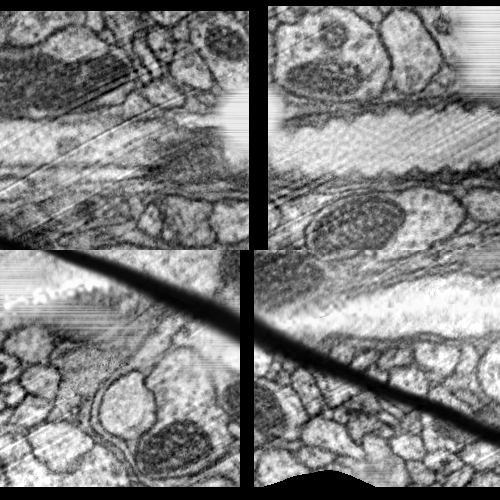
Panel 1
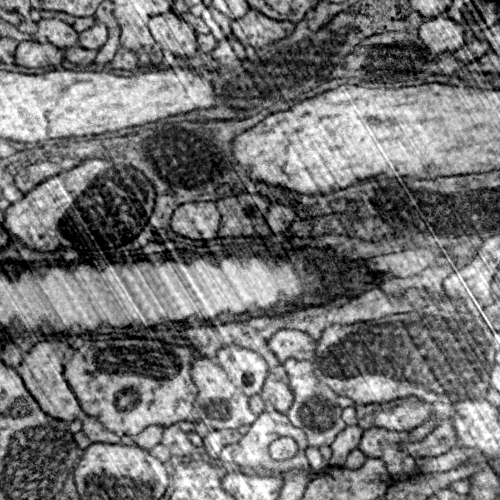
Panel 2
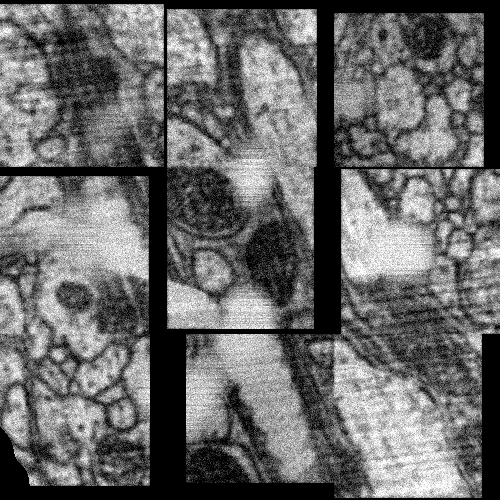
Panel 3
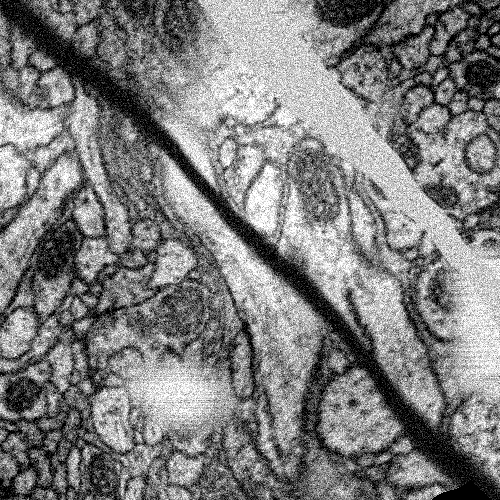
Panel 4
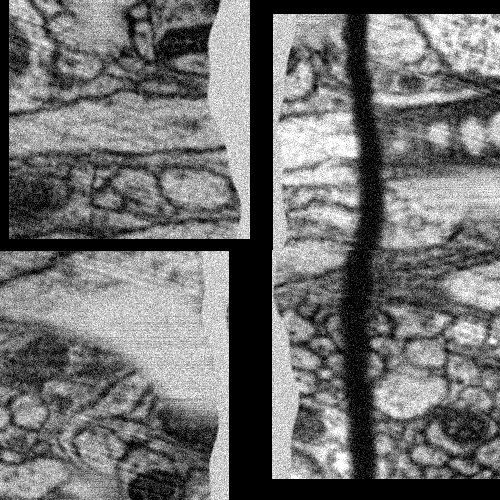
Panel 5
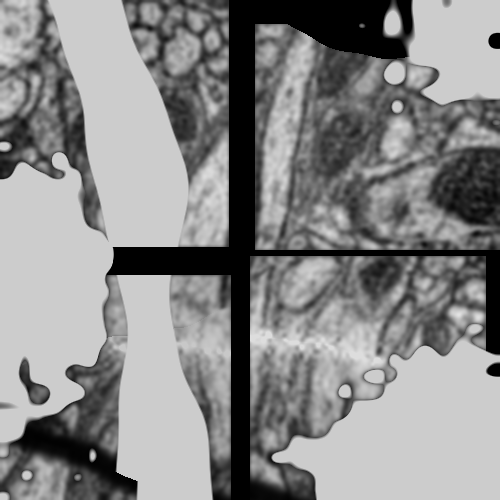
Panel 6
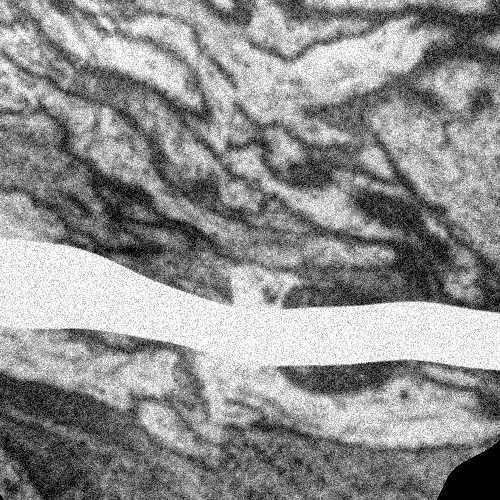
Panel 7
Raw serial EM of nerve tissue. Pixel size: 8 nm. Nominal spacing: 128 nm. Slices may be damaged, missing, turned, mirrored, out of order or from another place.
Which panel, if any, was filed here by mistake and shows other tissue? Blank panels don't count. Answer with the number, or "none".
7

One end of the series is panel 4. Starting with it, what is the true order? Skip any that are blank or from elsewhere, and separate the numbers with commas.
4, 6, 5, 1, 2, 3

